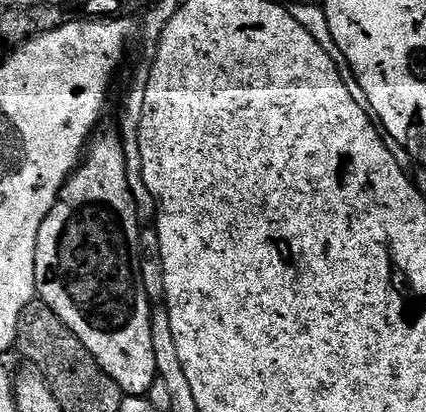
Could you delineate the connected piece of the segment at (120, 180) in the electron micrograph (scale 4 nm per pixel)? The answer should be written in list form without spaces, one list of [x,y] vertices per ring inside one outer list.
[[[120,133],[100,134],[96,135],[95,141],[88,147],[87,153],[82,157],[81,164],[77,167],[75,173],[65,181],[65,186],[59,192],[51,212],[47,212],[46,219],[43,220],[42,227],[39,228],[39,236],[35,244],[37,298],[45,302],[47,308],[51,308],[51,312],[55,312],[55,316],[59,316],[59,320],[63,320],[63,324],[69,331],[75,336],[79,336],[79,340],[85,345],[87,352],[91,352],[91,356],[95,356],[95,360],[107,372],[107,376],[111,376],[111,380],[115,380],[115,384],[119,384],[122,395],[145,396],[148,395],[151,384],[159,375],[157,361],[155,360],[155,348],[151,344],[151,320],[153,319],[151,303],[143,288],[143,280],[139,276],[139,252],[141,251],[139,236],[142,231],[142,227],[137,226],[137,222],[139,222],[139,202],[133,199],[133,190],[129,187],[131,178],[125,163],[125,147],[122,135]]]

